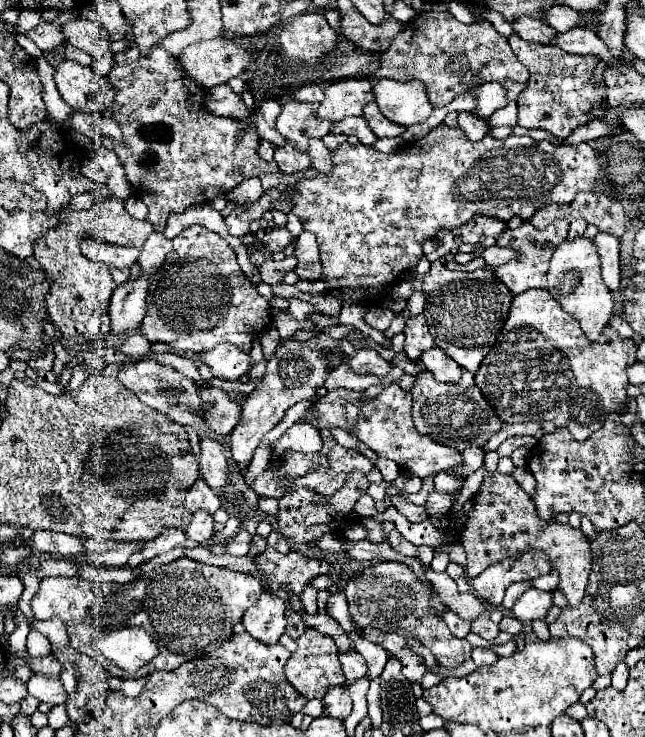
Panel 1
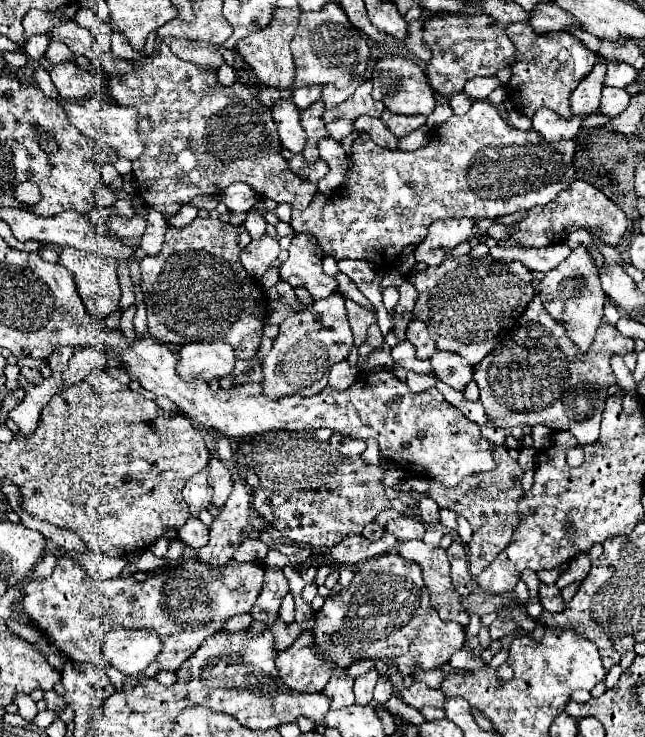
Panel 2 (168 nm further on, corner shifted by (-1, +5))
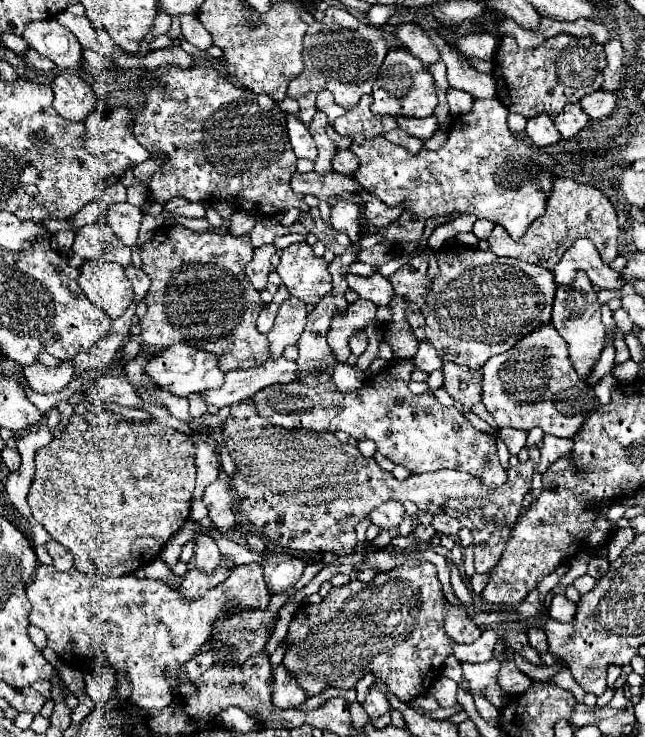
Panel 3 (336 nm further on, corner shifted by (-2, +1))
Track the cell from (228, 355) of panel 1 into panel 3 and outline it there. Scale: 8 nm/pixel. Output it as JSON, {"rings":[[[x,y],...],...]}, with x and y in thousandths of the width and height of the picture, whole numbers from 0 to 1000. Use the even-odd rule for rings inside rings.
{"rings":[[[271,467],[259,475],[253,475],[250,480],[237,483],[231,488],[231,494],[225,497],[225,507],[231,507],[234,518],[278,540],[290,540],[293,535],[305,535],[305,532],[315,532],[315,529],[324,529],[324,526],[336,526],[336,524],[346,524],[346,513],[349,507],[336,499],[336,486],[333,480],[324,480],[318,475],[305,475],[299,469],[290,469],[290,467]]]}

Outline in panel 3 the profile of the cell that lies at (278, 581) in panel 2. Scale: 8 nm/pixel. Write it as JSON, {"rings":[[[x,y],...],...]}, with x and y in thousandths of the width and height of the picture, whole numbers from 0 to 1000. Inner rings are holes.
{"rings":[[[420,749],[408,754],[408,773],[411,773],[411,790],[417,803],[420,806],[445,803],[467,784],[473,768],[476,760],[442,749]]]}

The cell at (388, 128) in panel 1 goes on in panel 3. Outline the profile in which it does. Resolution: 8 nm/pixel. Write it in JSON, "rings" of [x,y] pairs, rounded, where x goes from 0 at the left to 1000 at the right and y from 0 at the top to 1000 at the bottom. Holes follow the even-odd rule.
{"rings":[[[619,157],[616,168],[622,176],[628,176],[637,185],[647,185],[653,190],[668,187],[678,176],[681,176],[681,166],[674,157],[662,157],[662,160],[631,160],[631,157]]]}

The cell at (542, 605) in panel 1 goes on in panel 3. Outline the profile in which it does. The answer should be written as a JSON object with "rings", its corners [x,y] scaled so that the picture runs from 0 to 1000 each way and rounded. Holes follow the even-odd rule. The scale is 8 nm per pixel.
{"rings":[[[864,806],[864,809],[857,809],[851,836],[857,841],[867,841],[867,844],[885,844],[888,836],[891,836],[891,828],[895,828],[895,822],[879,809]]]}

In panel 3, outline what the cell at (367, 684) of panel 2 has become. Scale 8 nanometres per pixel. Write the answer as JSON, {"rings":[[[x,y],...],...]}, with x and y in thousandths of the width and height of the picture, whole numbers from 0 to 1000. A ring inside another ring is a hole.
{"rings":[[[572,934],[569,950],[563,953],[563,961],[566,961],[566,966],[569,966],[575,974],[588,974],[588,972],[594,972],[594,969],[603,966],[603,953],[600,953],[597,942],[591,942],[591,939],[581,936],[581,934]]]}

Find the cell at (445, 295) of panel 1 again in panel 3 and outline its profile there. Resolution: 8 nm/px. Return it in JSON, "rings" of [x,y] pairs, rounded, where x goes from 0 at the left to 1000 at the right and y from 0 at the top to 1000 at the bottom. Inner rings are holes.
{"rings":[[[709,328],[690,331],[674,345],[674,350],[681,369],[671,380],[671,393],[662,402],[662,410],[653,423],[662,434],[662,459],[674,469],[684,488],[743,502],[761,483],[792,475],[798,464],[811,459],[811,453],[820,453],[823,448],[829,448],[829,442],[842,442],[842,437],[854,434],[854,410],[860,407],[864,385],[857,369],[845,366],[842,361],[798,350],[774,350],[761,339],[749,342]]]}

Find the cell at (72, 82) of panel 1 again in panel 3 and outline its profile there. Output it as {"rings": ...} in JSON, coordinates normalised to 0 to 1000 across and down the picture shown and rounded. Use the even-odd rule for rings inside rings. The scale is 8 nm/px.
{"rings":[[[91,100],[82,109],[82,147],[107,166],[126,166],[138,152],[149,148],[152,136],[144,119],[116,100]]]}

